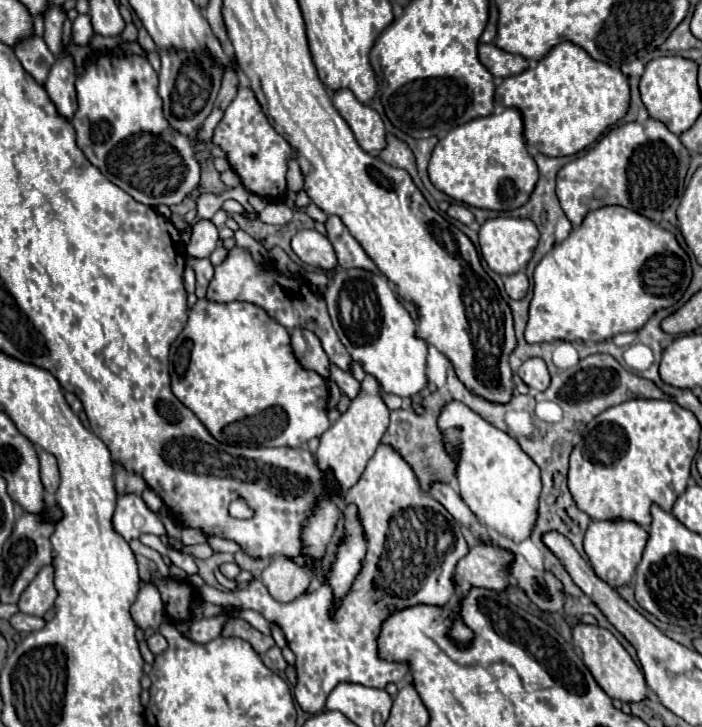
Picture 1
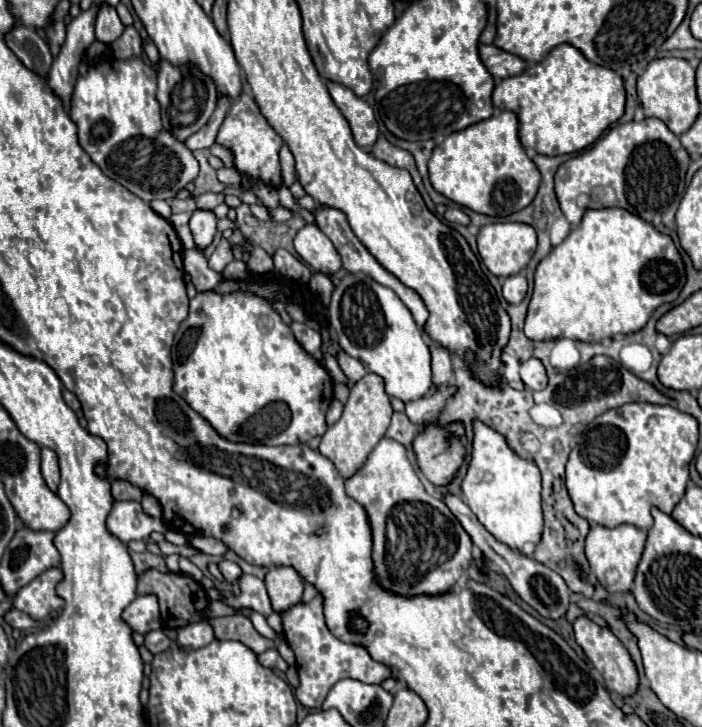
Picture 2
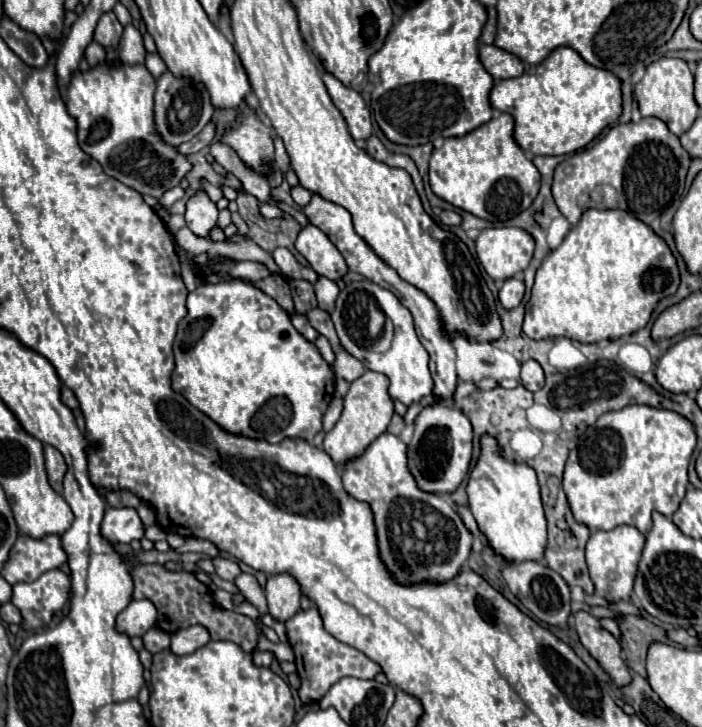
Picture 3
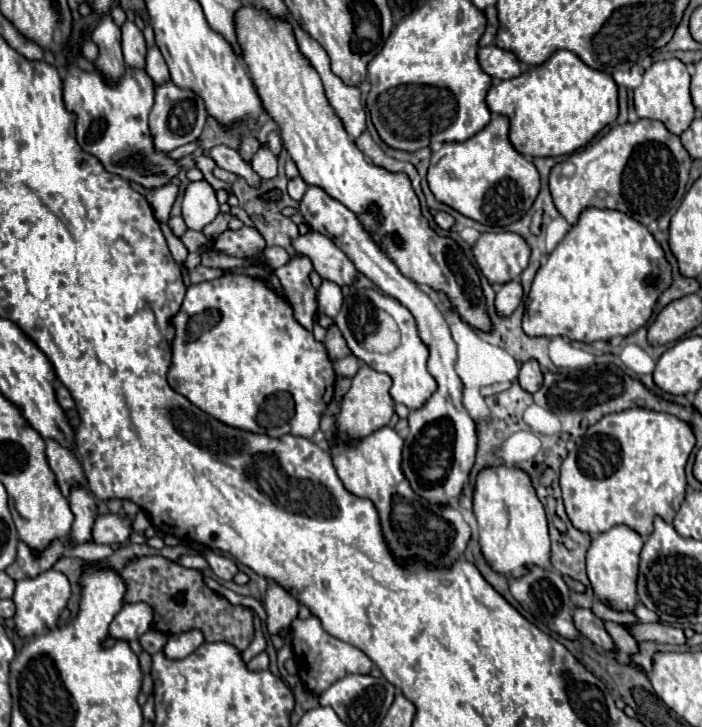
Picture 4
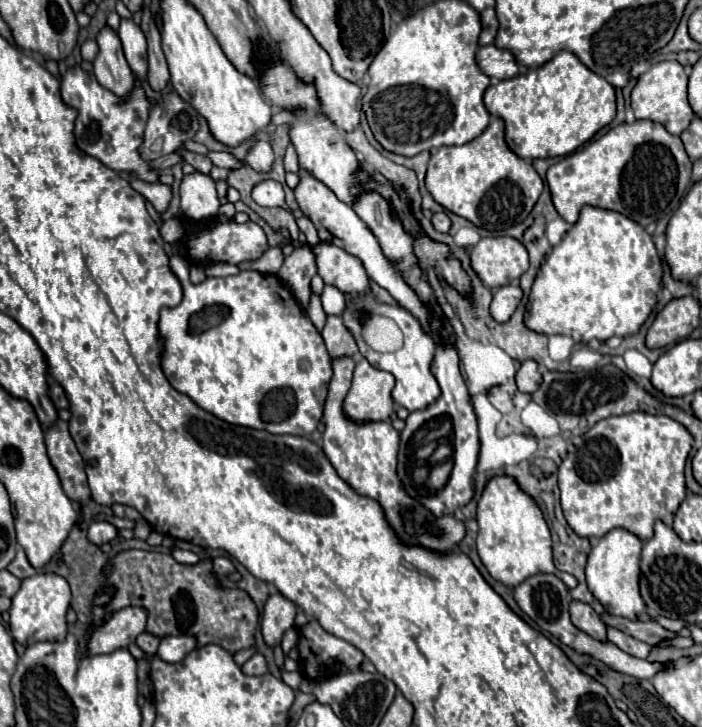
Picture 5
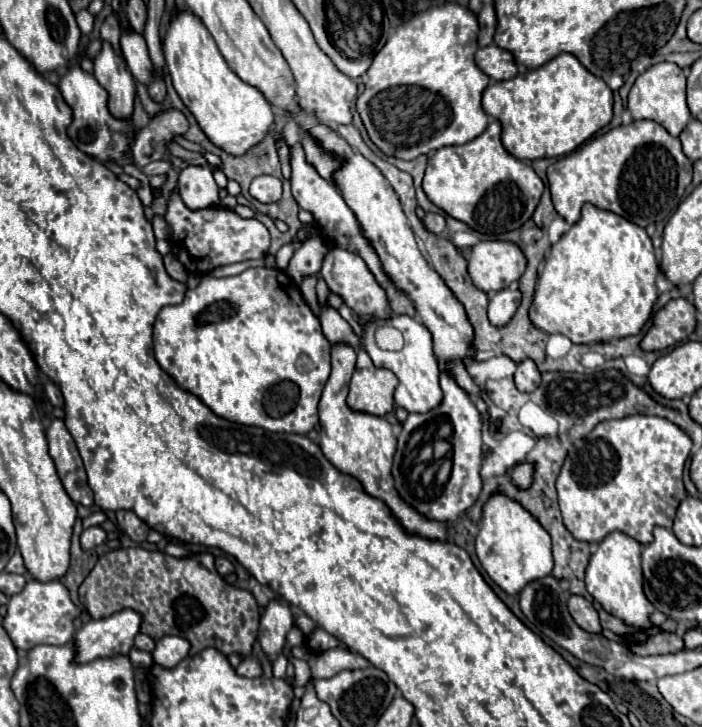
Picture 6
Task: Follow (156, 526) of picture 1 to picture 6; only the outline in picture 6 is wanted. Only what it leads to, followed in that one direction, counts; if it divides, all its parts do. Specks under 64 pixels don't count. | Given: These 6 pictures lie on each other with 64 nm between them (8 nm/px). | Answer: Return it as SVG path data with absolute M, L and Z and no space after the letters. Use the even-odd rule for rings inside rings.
M90 526L84 530L84 534L80 536L80 542L82 542L82 548L84 550L90 550L98 544L102 544L106 540L106 530L100 528L100 526Z

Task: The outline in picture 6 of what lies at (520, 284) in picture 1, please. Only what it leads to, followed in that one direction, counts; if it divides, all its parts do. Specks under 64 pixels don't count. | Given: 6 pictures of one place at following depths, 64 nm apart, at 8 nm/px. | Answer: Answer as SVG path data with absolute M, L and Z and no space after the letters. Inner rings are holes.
M504 288L500 292L496 292L490 300L490 306L488 306L488 318L494 326L504 326L510 322L510 318L514 316L516 308L520 306L520 290L510 290L510 288Z

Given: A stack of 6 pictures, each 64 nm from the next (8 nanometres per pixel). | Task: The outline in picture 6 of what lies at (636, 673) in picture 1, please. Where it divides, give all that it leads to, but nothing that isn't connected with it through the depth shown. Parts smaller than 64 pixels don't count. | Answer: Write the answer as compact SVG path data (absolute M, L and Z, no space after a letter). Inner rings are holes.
M570 596L568 610L570 610L570 616L574 618L574 622L580 628L584 628L586 632L592 632L592 634L600 634L602 632L602 626L600 626L600 620L598 620L598 612L582 596Z

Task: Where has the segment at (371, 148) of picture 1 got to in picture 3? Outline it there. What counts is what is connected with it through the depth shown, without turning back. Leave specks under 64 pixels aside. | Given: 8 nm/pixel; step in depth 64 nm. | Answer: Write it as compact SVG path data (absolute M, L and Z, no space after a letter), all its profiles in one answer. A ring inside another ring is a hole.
M318 64L318 68L322 72L322 80L328 88L332 102L346 118L346 124L348 124L352 138L356 142L360 142L360 140L366 142L368 136L372 136L372 116L370 116L370 110L368 110L364 98L356 90L346 88L340 80L336 80L332 74L328 74L320 64Z

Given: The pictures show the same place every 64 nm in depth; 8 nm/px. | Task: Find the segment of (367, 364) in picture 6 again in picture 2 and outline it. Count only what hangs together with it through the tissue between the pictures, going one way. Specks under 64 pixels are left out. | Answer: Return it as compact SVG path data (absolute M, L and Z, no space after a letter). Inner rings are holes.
M366 374L350 390L350 398L348 398L348 402L344 406L342 418L334 426L330 426L326 430L326 434L322 436L322 442L320 442L320 448L318 448L320 454L326 456L328 460L332 460L332 464L336 464L342 478L354 476L364 466L364 462L370 456L372 448L386 434L392 412L394 410L390 406L388 394L384 392L382 378L376 376L376 374Z

